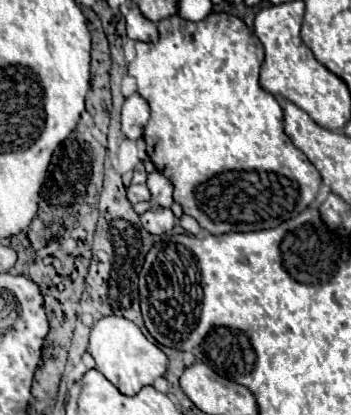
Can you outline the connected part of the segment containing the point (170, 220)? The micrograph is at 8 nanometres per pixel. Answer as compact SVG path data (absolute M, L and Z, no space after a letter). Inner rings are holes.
M152 207L148 209L146 213L140 215L140 221L142 221L142 227L152 233L152 235L162 235L166 231L170 231L176 223L176 217L170 209L164 209L164 207Z

